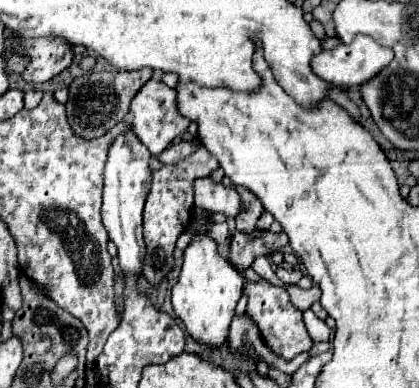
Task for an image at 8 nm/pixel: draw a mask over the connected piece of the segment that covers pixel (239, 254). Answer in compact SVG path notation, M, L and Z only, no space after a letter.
M236 231L230 237L230 257L228 261L238 269L244 271L252 265L252 261L260 255L268 255L272 251L280 251L288 245L288 237L284 231L272 233L272 231L252 231L252 233L240 233Z

